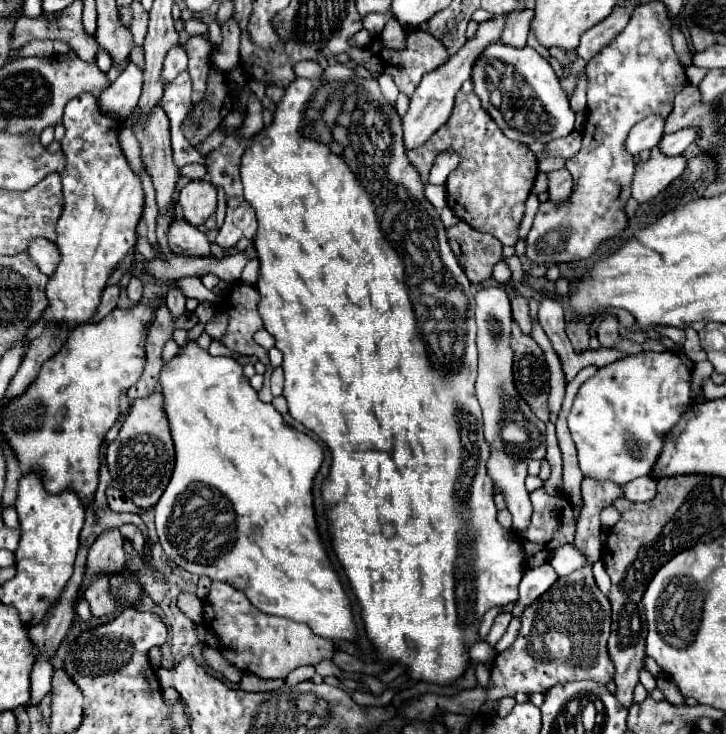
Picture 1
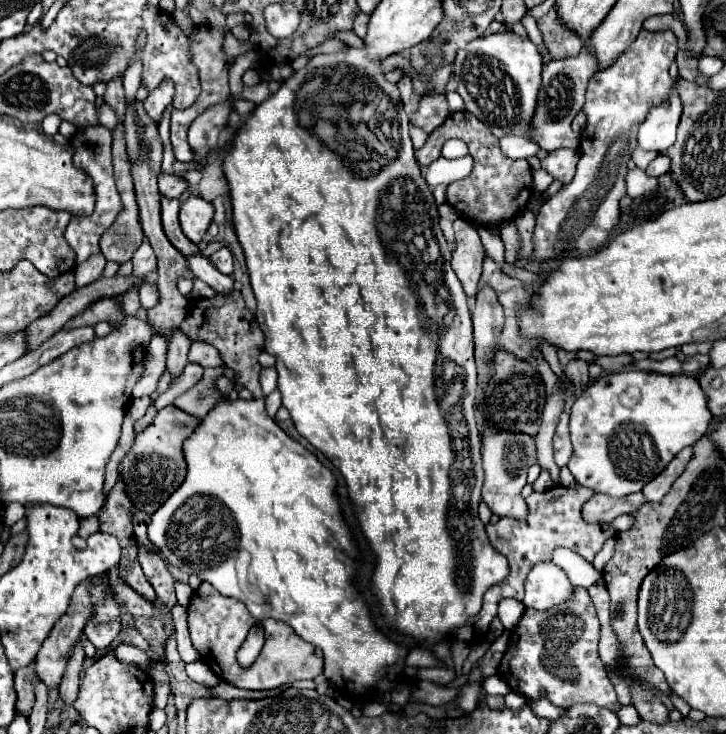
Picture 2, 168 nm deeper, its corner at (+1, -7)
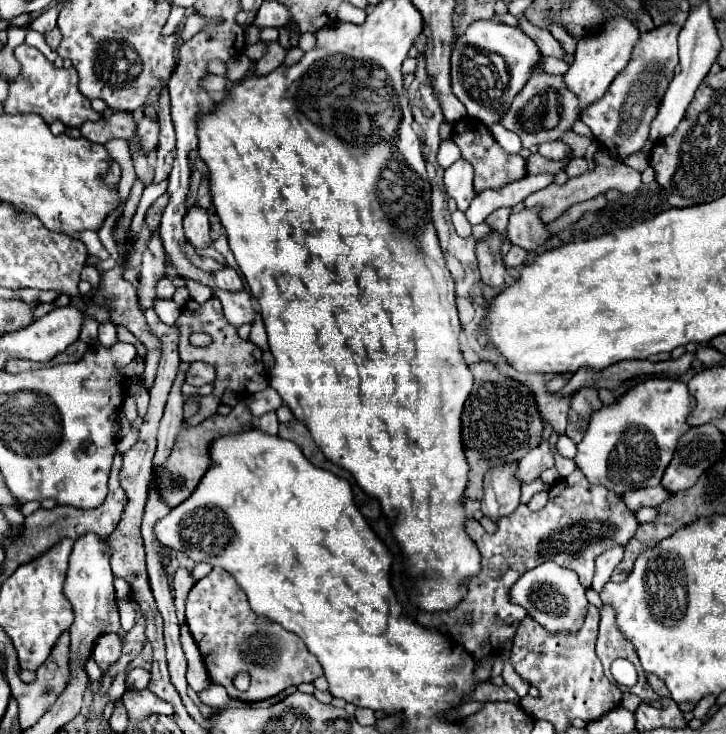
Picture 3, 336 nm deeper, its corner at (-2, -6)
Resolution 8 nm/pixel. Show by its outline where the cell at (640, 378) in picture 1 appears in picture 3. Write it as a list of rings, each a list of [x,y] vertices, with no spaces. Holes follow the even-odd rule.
[[[646,379],[638,383],[618,403],[604,405],[592,415],[588,431],[578,445],[576,467],[584,471],[588,481],[600,483],[620,495],[660,485],[678,437],[690,429],[686,419],[692,403],[694,399],[682,381]]]

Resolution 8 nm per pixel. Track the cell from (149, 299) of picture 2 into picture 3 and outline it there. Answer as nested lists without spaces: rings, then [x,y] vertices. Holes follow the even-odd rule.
[[[162,277],[160,283],[156,285],[156,291],[158,291],[158,297],[160,297],[160,299],[172,299],[176,287],[174,287],[174,283],[172,283],[170,277]]]

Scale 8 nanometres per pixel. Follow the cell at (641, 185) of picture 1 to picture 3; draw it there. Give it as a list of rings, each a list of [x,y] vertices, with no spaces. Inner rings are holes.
[[[592,141],[584,157],[588,162],[588,171],[586,171],[584,175],[578,175],[578,177],[570,179],[566,185],[556,185],[556,183],[552,183],[552,185],[548,185],[548,187],[544,187],[544,189],[540,189],[540,191],[528,195],[528,197],[524,199],[524,205],[526,205],[526,207],[542,205],[542,219],[544,219],[546,223],[550,223],[550,221],[554,221],[556,217],[560,217],[568,207],[572,207],[572,205],[576,205],[576,203],[580,203],[580,201],[592,199],[592,197],[596,197],[596,195],[600,195],[600,193],[606,193],[608,189],[616,189],[616,191],[620,191],[620,193],[632,193],[632,191],[636,191],[636,189],[640,187],[640,173],[634,171],[634,169],[630,169],[630,167],[624,165],[624,163],[612,161],[610,155],[600,146],[600,143]]]

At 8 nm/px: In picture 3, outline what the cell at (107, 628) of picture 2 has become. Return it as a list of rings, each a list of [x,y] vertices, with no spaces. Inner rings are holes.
[[[108,633],[108,635],[104,635],[104,639],[100,639],[100,647],[96,647],[92,657],[94,657],[96,665],[102,669],[102,673],[106,673],[108,667],[120,659],[120,655],[122,655],[120,637],[114,633]]]

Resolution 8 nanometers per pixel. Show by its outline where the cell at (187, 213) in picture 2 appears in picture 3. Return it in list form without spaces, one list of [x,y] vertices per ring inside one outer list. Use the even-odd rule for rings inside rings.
[[[192,207],[192,211],[188,211],[184,217],[184,233],[186,233],[186,241],[192,247],[196,247],[196,249],[210,247],[212,239],[210,239],[208,211],[200,209],[200,207]]]

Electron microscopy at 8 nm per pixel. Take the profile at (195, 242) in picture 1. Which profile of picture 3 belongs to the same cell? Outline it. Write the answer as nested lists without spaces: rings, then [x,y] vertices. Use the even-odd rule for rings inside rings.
[[[216,291],[216,297],[222,301],[224,307],[224,317],[230,325],[240,327],[240,325],[252,325],[256,311],[250,301],[250,295],[246,291],[240,291],[236,295],[228,295],[226,291]]]

